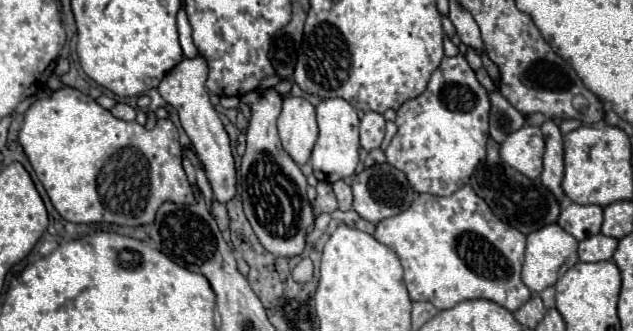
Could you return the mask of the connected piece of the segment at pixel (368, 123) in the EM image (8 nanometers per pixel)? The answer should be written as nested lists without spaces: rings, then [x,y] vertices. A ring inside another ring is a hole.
[[[365,113],[365,117],[361,119],[361,147],[365,151],[377,149],[385,137],[385,119],[379,113]]]

